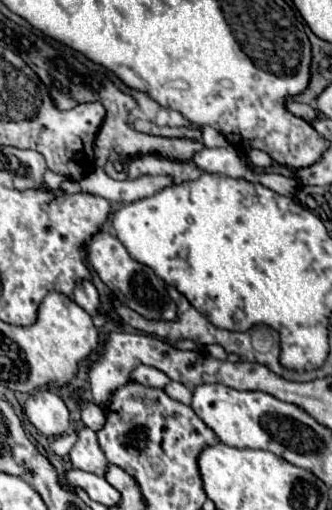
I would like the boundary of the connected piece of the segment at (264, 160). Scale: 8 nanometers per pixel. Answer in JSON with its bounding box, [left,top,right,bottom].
[247,149,279,167]

